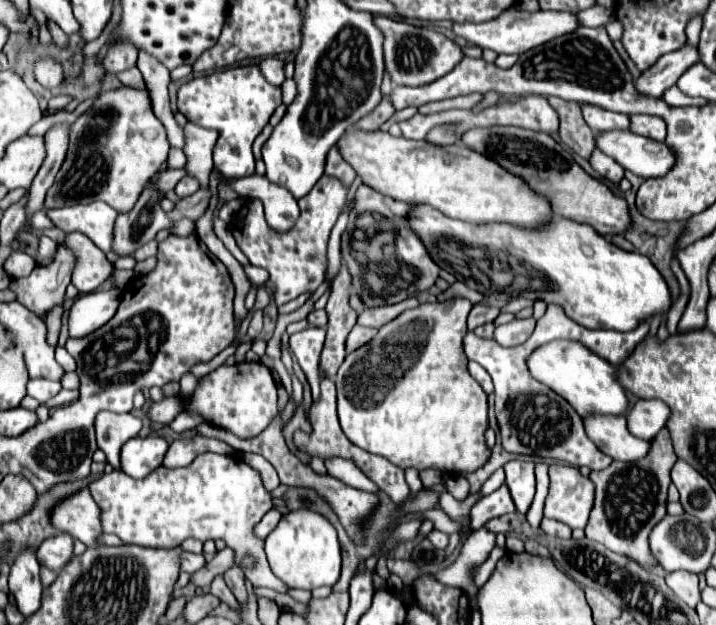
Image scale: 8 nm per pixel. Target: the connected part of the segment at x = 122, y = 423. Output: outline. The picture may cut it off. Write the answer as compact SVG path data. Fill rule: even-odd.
M99 412L95 416L95 432L97 446L105 452L107 462L119 470L119 450L121 446L135 438L141 430L141 420L133 414L115 414L115 412Z

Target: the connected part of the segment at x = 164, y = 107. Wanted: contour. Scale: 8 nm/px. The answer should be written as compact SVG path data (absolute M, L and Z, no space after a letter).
M139 50L139 58L137 58L137 68L141 70L147 90L151 94L151 102L153 102L153 112L155 116L163 122L165 130L167 130L167 138L169 144L175 148L183 148L183 130L175 124L173 120L173 112L169 108L169 96L167 96L167 86L171 82L169 78L169 70L159 64L159 60L143 50Z

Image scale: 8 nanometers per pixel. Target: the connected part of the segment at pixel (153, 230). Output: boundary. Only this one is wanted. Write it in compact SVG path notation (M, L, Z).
M145 188L139 202L135 204L135 208L127 214L117 216L117 222L113 228L111 250L119 258L131 256L143 244L153 240L161 228L173 228L173 232L177 236L191 234L195 224L191 220L179 220L179 222L167 220L167 214L159 206L161 198L163 198L163 192Z

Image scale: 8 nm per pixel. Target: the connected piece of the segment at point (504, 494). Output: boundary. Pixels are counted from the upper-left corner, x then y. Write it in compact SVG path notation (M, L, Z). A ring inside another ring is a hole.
M503 484L501 488L497 488L495 492L491 492L489 496L485 496L481 500L481 508L475 506L471 510L471 526L479 528L479 526L487 524L491 518L503 516L503 514L509 514L509 512L515 512L515 504L511 500L507 484Z

